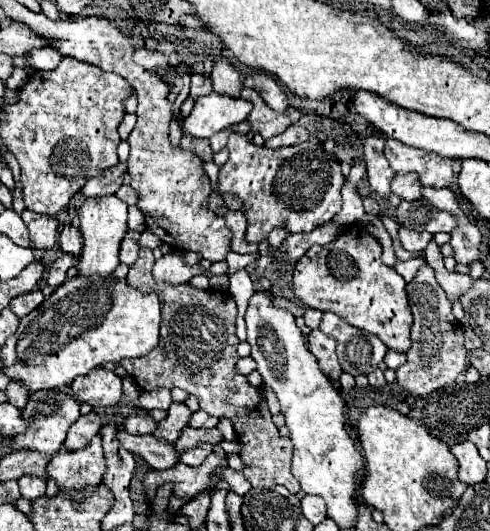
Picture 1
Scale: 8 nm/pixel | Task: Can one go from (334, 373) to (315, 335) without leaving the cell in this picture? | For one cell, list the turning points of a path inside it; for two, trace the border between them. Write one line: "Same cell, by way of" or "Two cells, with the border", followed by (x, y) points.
Same cell, by way of (330, 364), (320, 354)

